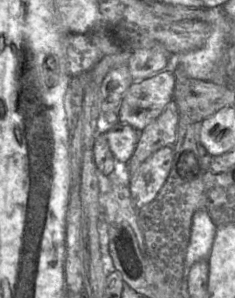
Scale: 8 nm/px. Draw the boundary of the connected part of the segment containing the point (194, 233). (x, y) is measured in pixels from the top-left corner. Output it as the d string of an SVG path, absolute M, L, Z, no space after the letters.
M207 209L195 212L184 260L186 275L193 264L207 259L213 245L216 229L217 226L213 223Z

